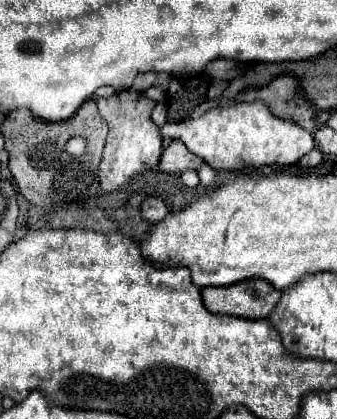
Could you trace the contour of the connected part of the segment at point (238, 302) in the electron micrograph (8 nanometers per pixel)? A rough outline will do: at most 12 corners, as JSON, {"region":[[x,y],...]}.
{"region":[[264,279],[202,289],[210,313],[268,319],[282,291]]}

